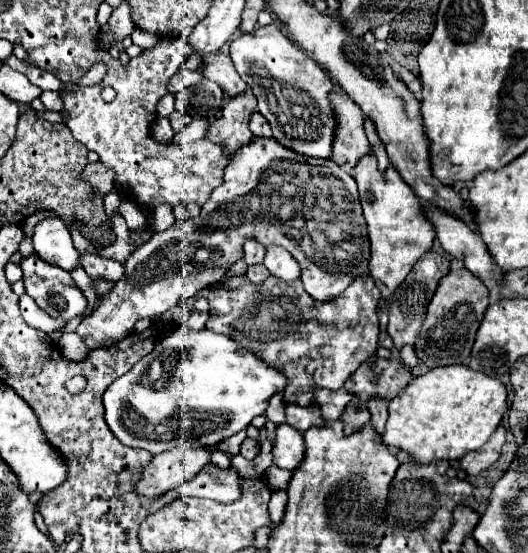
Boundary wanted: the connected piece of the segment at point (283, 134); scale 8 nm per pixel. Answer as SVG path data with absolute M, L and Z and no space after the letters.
M276 23L234 39L230 43L230 57L240 77L258 97L258 111L268 119L274 139L308 157L330 157L332 131L336 125L328 103L328 91L332 87L316 61L296 47Z

